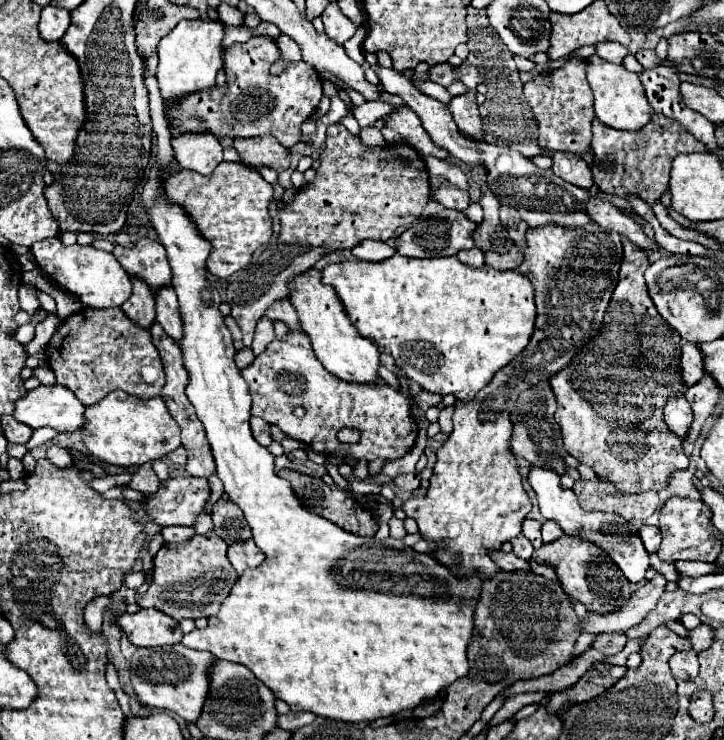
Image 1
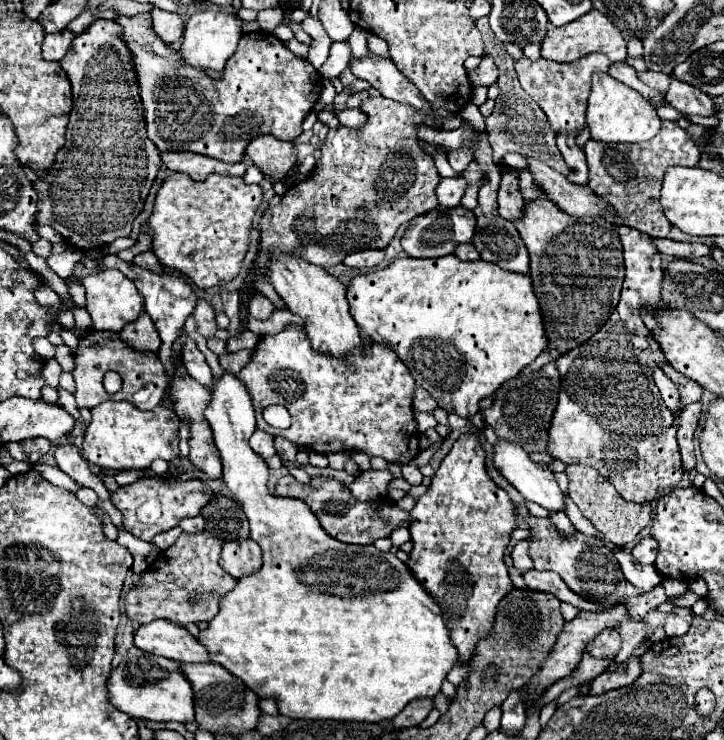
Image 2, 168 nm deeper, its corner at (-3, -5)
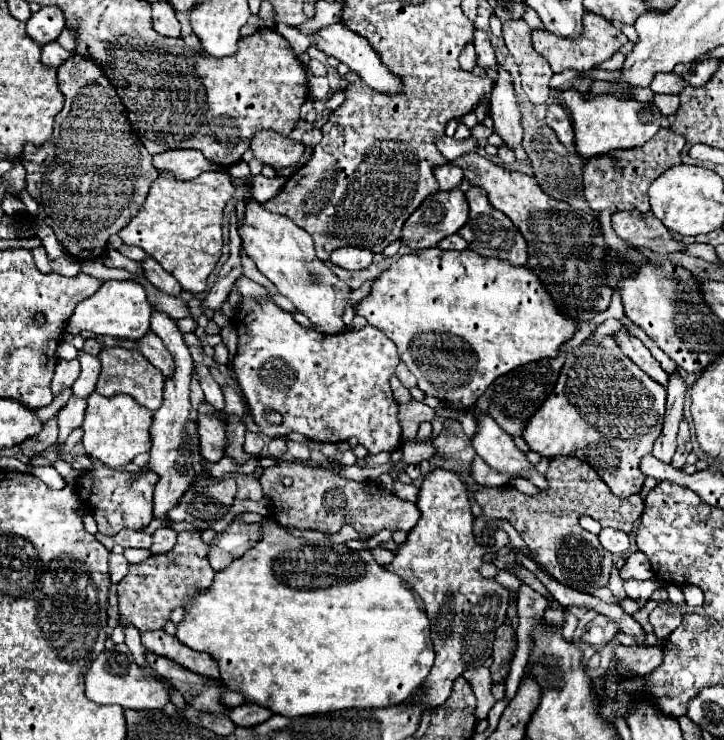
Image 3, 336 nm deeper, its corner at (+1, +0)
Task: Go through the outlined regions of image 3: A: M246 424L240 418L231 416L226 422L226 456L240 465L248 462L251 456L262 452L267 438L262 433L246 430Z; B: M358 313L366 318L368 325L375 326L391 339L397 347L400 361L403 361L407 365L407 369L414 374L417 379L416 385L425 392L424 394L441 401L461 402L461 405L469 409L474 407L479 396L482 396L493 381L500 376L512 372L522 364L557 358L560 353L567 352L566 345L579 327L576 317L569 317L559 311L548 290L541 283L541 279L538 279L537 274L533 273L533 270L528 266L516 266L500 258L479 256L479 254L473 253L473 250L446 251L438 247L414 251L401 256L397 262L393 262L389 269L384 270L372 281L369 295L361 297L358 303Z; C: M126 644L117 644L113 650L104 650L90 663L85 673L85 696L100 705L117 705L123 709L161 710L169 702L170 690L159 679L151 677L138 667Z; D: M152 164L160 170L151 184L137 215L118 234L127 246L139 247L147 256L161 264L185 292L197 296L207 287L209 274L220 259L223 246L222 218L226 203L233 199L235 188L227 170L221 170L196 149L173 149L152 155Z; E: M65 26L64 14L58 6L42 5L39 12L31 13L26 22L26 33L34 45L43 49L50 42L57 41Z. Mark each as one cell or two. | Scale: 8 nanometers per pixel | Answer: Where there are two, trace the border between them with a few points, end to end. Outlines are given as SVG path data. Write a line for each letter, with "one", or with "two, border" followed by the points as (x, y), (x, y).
A: two, border (247, 431), (244, 434), (244, 440), (241, 445), (242, 449), (250, 456)
B: one
C: one
D: two, border (220, 169), (202, 171), (193, 179), (187, 180), (176, 179), (165, 170), (160, 172)
E: one

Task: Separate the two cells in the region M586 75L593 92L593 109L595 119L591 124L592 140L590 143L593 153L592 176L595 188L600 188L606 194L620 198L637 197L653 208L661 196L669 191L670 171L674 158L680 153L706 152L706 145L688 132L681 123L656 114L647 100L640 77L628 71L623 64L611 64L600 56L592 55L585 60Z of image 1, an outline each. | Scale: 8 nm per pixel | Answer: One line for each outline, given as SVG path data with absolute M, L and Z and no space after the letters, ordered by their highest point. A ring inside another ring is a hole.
M592 55L585 62L587 80L593 92L595 119L603 126L622 131L641 130L650 122L655 112L636 73L628 71L623 64L611 64L597 55Z
M653 114L652 119L641 130L622 131L603 126L594 119L591 124L593 153L592 176L595 188L620 198L637 197L653 208L661 196L669 191L670 171L674 158L680 153L706 152L706 145L688 132L681 123Z

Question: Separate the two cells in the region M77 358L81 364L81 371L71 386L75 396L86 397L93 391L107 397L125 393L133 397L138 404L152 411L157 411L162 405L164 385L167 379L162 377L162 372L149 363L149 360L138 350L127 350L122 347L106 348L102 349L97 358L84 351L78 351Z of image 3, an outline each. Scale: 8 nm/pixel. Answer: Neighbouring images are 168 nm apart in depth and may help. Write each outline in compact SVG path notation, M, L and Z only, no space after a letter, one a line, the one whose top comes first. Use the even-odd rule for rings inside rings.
M126 348L102 349L100 356L102 369L95 387L98 394L114 396L114 394L125 393L133 397L138 404L152 411L160 408L164 398L165 379L162 372L155 368L149 360L138 352L138 350L127 350Z
M78 351L77 358L81 364L81 371L79 377L71 386L71 390L77 397L86 397L95 391L102 365L98 357L91 356L84 351Z

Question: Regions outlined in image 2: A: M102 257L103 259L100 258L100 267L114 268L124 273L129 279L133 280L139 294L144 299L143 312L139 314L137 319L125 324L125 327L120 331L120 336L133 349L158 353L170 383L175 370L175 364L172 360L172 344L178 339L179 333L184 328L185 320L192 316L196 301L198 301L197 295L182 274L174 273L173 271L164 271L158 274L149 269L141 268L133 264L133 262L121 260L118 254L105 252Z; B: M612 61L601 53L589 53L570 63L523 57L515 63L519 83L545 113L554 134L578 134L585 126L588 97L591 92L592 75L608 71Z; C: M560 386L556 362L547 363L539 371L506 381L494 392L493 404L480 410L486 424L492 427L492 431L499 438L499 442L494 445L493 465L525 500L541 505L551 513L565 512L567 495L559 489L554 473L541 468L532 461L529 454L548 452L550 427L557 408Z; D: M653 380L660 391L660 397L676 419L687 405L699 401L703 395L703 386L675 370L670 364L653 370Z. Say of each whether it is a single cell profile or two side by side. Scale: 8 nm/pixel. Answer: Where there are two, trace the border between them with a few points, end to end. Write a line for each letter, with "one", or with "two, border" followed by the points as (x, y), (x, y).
A: two, border (145, 310), (160, 336), (161, 343), (158, 352)
B: one
C: two, border (499, 439), (502, 438), (505, 441), (512, 442), (528, 454)
D: two, border (662, 368), (664, 374), (676, 386), (683, 408)

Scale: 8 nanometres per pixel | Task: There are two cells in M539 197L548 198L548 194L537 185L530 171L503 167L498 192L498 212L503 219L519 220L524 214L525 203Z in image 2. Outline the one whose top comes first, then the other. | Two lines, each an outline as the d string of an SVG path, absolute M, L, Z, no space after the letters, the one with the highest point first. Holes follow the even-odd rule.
M503 167L498 192L498 212L503 219L514 222L524 214L525 200L518 189L518 174L513 168Z
M518 170L518 189L525 202L532 202L539 197L548 198L548 194L545 189L537 185L535 179L533 179L532 173L528 170Z

